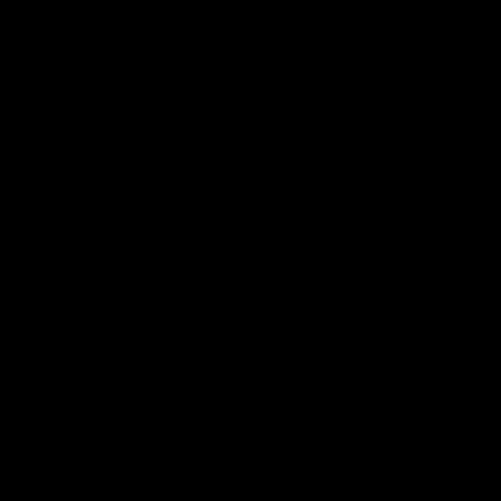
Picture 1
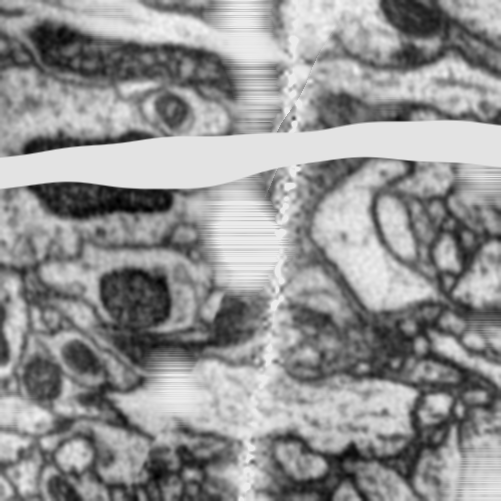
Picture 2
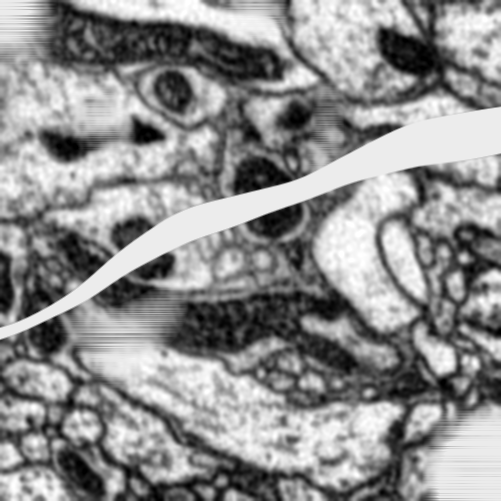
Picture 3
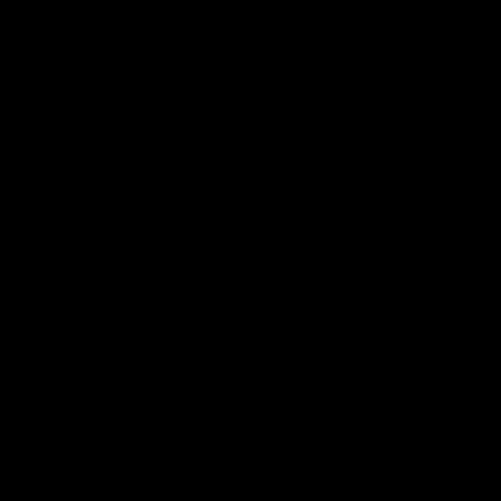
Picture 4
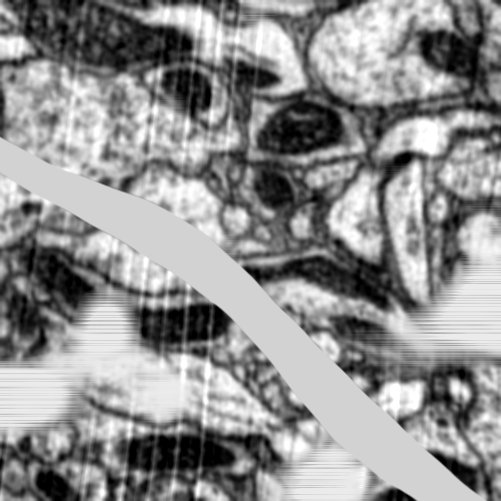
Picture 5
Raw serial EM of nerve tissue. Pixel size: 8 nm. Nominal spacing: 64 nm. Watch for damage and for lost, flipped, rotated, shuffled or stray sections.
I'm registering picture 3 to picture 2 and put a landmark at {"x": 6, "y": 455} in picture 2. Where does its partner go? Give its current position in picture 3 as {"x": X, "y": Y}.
{"x": 16, "y": 420}

